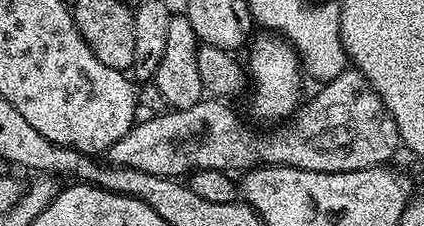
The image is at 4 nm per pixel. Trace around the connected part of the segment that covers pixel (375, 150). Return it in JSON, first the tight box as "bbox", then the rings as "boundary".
{"bbox":[104,67,400,179],"boundary":[[[348,67],[340,75],[336,75],[336,79],[325,82],[321,86],[322,94],[319,97],[314,97],[310,102],[299,104],[293,115],[285,118],[281,123],[275,124],[273,127],[262,127],[266,129],[253,129],[249,125],[249,120],[241,121],[237,113],[229,109],[225,100],[219,99],[203,99],[196,102],[192,107],[187,109],[170,109],[163,111],[148,122],[140,122],[134,124],[128,131],[128,135],[124,135],[124,139],[119,139],[117,143],[112,143],[112,147],[108,147],[104,154],[105,160],[112,165],[120,167],[134,167],[136,171],[148,171],[148,175],[160,175],[161,177],[172,177],[175,179],[181,178],[183,175],[189,174],[195,169],[225,169],[227,171],[235,171],[234,169],[242,169],[241,171],[249,171],[255,167],[263,165],[291,165],[297,169],[304,171],[320,171],[321,173],[343,173],[344,171],[364,171],[365,169],[377,169],[385,166],[400,150],[400,142],[398,140],[398,128],[392,119],[392,115],[388,111],[388,107],[384,107],[384,103],[380,99],[380,95],[376,95],[376,91],[368,83],[368,79],[364,79],[362,72],[356,68]]]}

